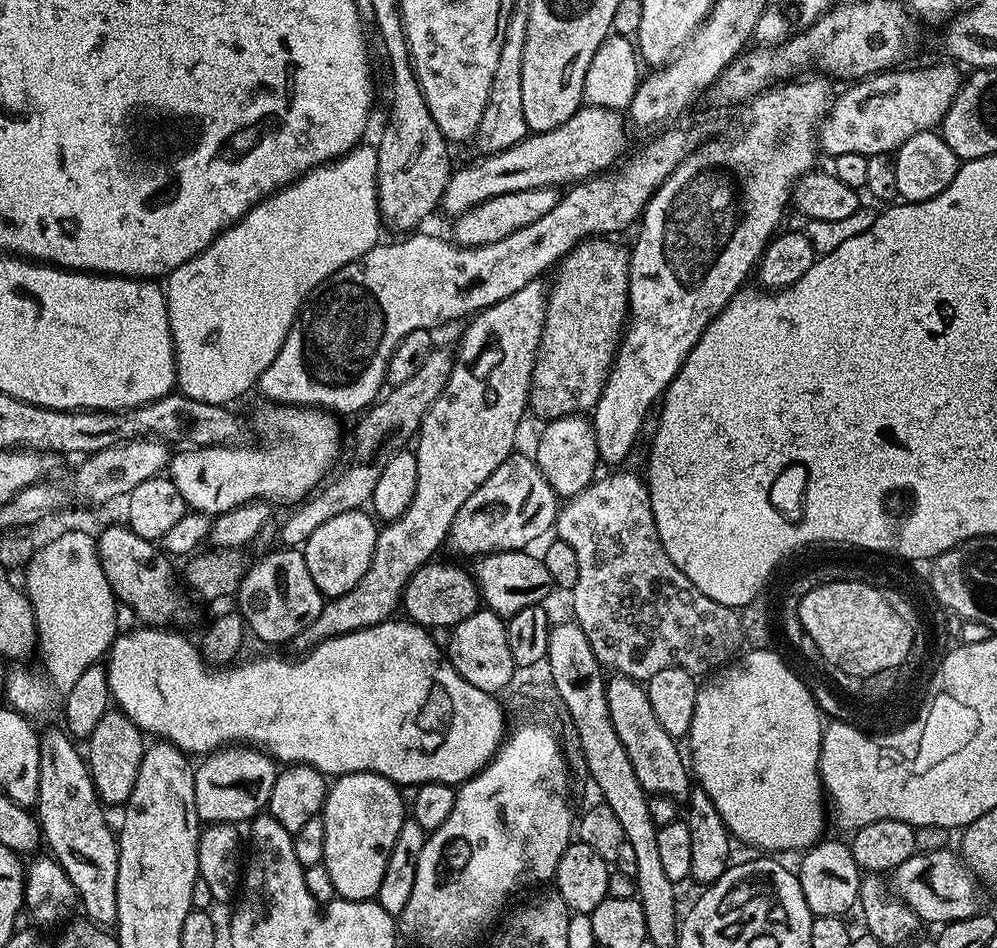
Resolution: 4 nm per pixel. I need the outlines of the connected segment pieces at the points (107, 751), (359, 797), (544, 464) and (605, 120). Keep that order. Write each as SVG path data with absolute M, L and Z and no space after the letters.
M109 710L102 714L102 722L94 726L94 734L88 737L86 747L87 766L101 801L108 806L127 804L134 790L134 782L138 782L138 766L142 766L146 747L145 733L140 731L125 712Z
M355 772L335 777L324 799L324 825L326 826L326 854L324 865L330 870L330 879L334 882L334 890L341 900L370 900L378 894L378 886L382 886L382 874L386 874L386 862L390 850L394 850L394 842L398 842L398 830L402 830L402 822L406 818L406 800L400 797L401 789L393 780L379 776L373 772Z
M573 414L548 420L536 440L534 459L542 477L553 487L560 498L577 496L597 479L596 464L601 463L598 442L592 429L592 421L587 415Z
M582 106L574 115L566 118L566 122L562 122L562 126L558 126L554 130L529 134L522 142L518 142L506 150L489 152L476 158L480 160L466 165L465 168L457 167L448 177L448 185L444 190L442 201L443 211L448 211L449 217L455 218L490 198L496 198L498 194L514 194L518 190L534 190L535 188L556 188L561 186L560 184L571 186L595 177L613 167L611 164L628 144L627 131L629 132L629 129L626 127L626 116L623 111L615 108Z

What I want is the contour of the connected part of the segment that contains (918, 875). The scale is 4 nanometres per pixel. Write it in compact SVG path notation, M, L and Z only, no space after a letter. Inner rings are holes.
M917 851L891 873L890 884L895 895L910 906L925 925L943 926L970 918L981 911L980 896L976 893L977 878L963 859L955 851L952 852Z

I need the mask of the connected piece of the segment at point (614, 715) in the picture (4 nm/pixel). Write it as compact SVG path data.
M613 675L607 681L606 702L610 710L610 718L614 722L614 730L626 746L626 754L630 754L630 766L634 766L634 775L638 778L638 786L653 796L669 796L677 802L688 799L688 793L694 787L686 756L680 753L677 737L666 734L658 718L654 715L654 706L650 706L647 687L641 681L632 680L628 676Z

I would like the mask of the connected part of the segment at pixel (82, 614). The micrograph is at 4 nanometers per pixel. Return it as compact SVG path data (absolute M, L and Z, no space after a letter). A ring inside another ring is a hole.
M64 532L54 537L37 551L23 576L23 587L36 612L38 656L44 659L44 672L53 689L48 688L46 677L20 666L8 676L7 703L13 711L35 718L55 706L56 692L67 694L89 666L105 659L118 635L118 601L102 570L96 540L88 532Z

